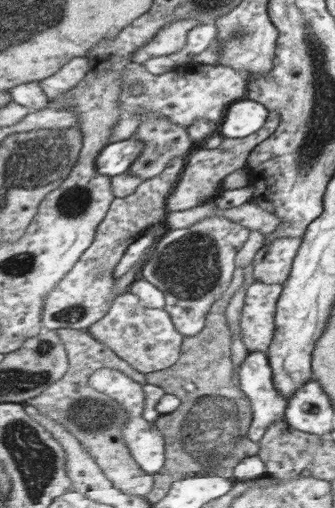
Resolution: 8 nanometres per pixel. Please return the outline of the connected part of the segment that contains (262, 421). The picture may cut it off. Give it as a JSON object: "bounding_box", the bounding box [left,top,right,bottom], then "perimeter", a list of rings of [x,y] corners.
{"bounding_box":[238,351,288,441],"perimeter":[[[248,351],[238,371],[240,389],[244,391],[244,395],[248,395],[252,405],[252,427],[248,427],[248,435],[252,441],[260,441],[260,437],[272,423],[284,421],[288,403],[276,389],[274,373],[264,353]]]}

